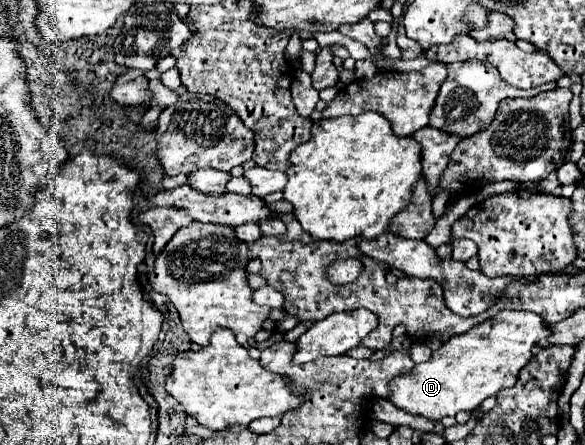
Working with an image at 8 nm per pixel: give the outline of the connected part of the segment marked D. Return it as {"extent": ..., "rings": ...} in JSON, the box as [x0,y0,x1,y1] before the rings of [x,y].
{"extent":[389,310,551,420],"rings":[[[503,310],[479,326],[473,326],[469,332],[451,336],[439,350],[433,352],[431,360],[415,364],[415,368],[407,374],[395,376],[389,400],[401,410],[421,414],[429,420],[455,416],[461,410],[471,412],[485,398],[503,388],[515,386],[521,368],[525,368],[533,358],[533,346],[541,338],[549,336],[551,330],[539,314]]]}

